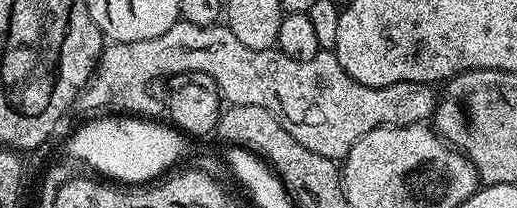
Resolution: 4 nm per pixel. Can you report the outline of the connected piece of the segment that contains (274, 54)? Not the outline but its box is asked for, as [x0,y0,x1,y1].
[77,20,437,160]

